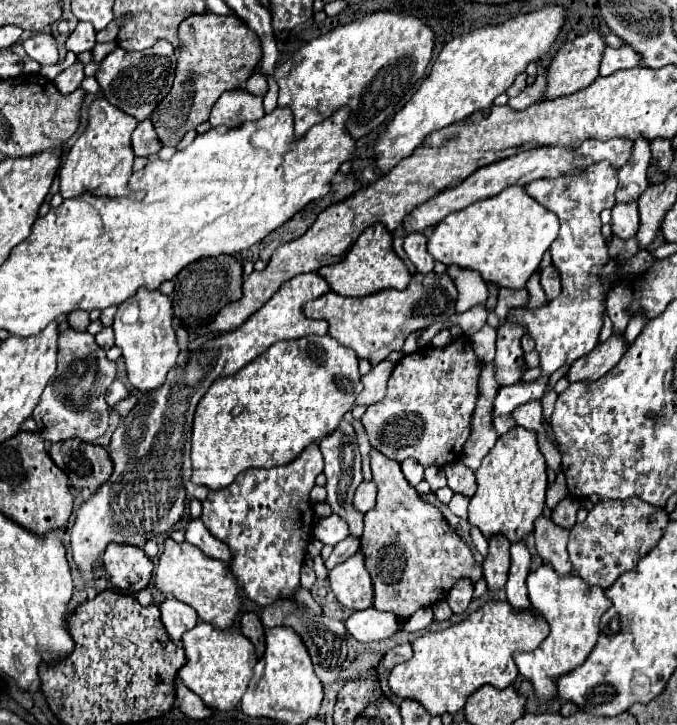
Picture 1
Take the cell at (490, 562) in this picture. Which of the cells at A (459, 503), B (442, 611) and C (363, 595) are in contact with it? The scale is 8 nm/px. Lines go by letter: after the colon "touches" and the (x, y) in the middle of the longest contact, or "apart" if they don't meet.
A: apart
B: apart
C: apart

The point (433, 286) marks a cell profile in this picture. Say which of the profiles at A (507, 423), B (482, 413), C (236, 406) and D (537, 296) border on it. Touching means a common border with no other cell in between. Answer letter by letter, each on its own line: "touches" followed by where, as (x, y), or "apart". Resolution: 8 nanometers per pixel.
A: apart
B: apart
C: touches (344, 345)
D: apart

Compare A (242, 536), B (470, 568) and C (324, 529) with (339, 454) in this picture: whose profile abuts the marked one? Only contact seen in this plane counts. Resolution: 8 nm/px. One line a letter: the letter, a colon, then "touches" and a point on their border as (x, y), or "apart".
A: touches (322, 458)
B: touches (364, 527)
C: touches (343, 520)

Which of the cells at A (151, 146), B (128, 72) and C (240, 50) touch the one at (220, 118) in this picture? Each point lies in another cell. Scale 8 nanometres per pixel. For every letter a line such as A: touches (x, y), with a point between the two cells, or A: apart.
A: apart
B: apart
C: touches (220, 96)

